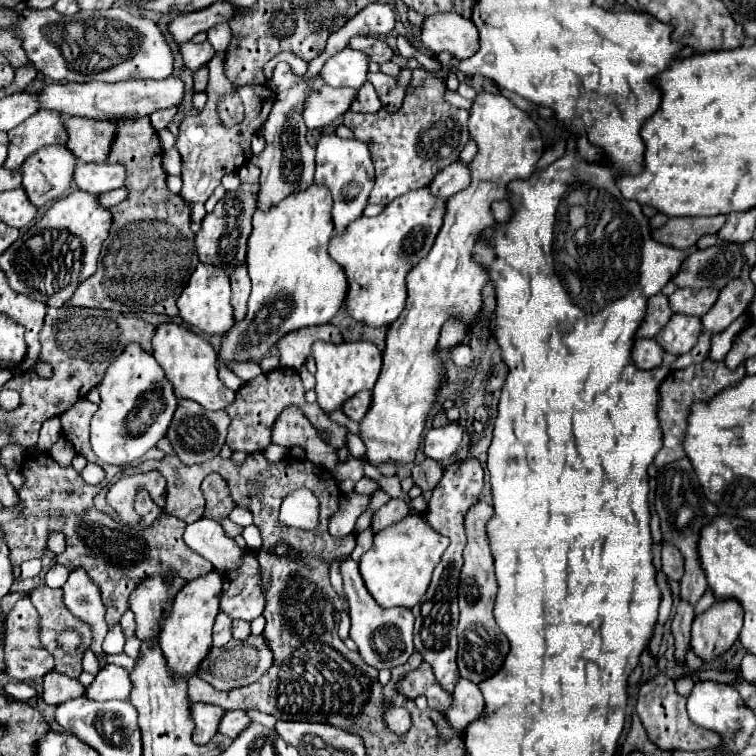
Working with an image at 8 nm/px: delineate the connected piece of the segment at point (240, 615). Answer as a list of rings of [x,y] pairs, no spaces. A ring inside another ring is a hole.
[[[247,556],[237,572],[225,574],[221,610],[233,620],[247,620],[261,616],[265,596],[259,580],[259,562],[255,556]]]

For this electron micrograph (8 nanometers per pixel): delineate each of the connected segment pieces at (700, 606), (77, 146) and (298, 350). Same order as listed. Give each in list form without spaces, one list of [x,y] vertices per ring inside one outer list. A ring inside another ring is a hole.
[[[709,588],[705,594],[700,598],[700,600],[695,605],[694,611],[695,611],[695,617],[703,612],[705,612],[714,602],[715,597],[713,596],[713,593],[711,589]]]
[[[65,118],[67,148],[81,162],[103,162],[109,154],[109,146],[115,138],[115,122],[89,120],[89,118]]]
[[[321,324],[321,328],[301,328],[301,332],[289,332],[289,336],[283,336],[277,342],[281,368],[293,368],[299,370],[305,362],[305,358],[311,352],[311,344],[315,340],[323,342],[341,342],[341,334],[333,324]]]

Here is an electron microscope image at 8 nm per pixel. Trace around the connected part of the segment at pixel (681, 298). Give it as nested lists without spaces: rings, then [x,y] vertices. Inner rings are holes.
[[[679,288],[669,296],[669,308],[673,308],[675,314],[689,314],[689,316],[703,316],[707,310],[713,306],[717,300],[715,290],[701,288],[701,290],[691,290],[691,288]]]

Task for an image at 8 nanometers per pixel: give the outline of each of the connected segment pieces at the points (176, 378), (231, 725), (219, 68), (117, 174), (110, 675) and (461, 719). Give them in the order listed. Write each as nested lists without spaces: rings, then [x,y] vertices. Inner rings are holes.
[[[163,324],[153,336],[153,352],[153,356],[165,370],[165,378],[173,384],[177,398],[193,400],[207,410],[225,410],[235,400],[235,392],[225,388],[217,378],[217,352],[201,336],[177,324]]]
[[[231,710],[231,712],[225,712],[225,716],[221,718],[221,724],[219,724],[219,734],[225,734],[229,738],[235,738],[239,736],[239,732],[243,728],[247,728],[251,720],[245,716],[243,710]]]
[[[217,52],[209,63],[217,63],[209,68],[209,82],[206,93],[210,96],[221,96],[234,90],[233,82],[227,80],[224,72],[225,53]]]
[[[77,164],[73,180],[79,190],[99,196],[123,186],[125,168],[121,164]]]
[[[109,664],[105,666],[85,690],[85,698],[105,702],[105,700],[127,700],[131,694],[131,678],[129,672],[121,666]]]
[[[459,680],[455,690],[453,690],[453,704],[447,710],[449,722],[455,728],[465,730],[469,722],[473,722],[485,708],[485,700],[483,694],[479,690],[477,684],[473,684],[471,680]]]

